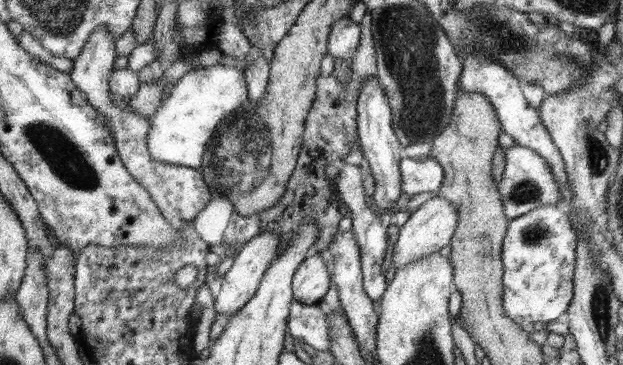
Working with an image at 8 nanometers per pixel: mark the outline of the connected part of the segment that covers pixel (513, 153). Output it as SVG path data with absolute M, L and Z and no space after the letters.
M514 145L505 149L506 165L498 189L503 199L508 219L526 215L546 205L560 205L560 183L556 183L555 173L548 161L532 148Z

